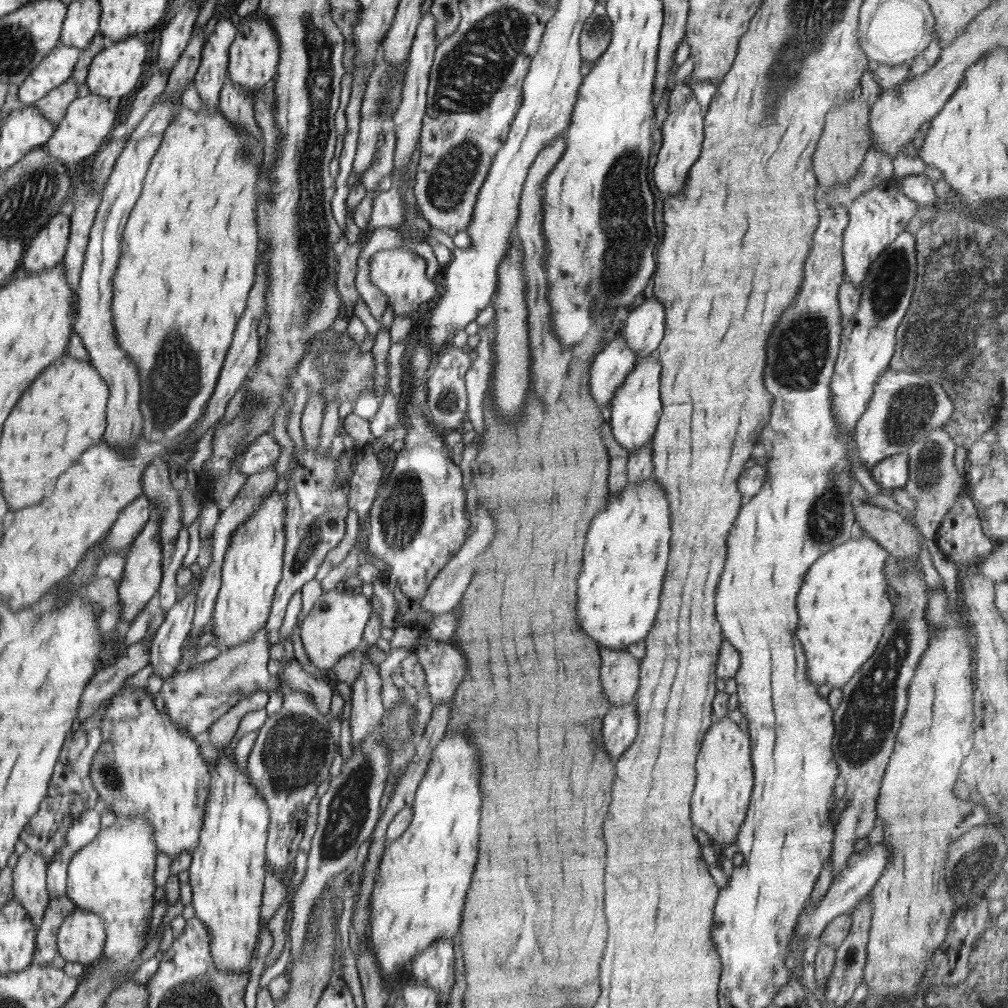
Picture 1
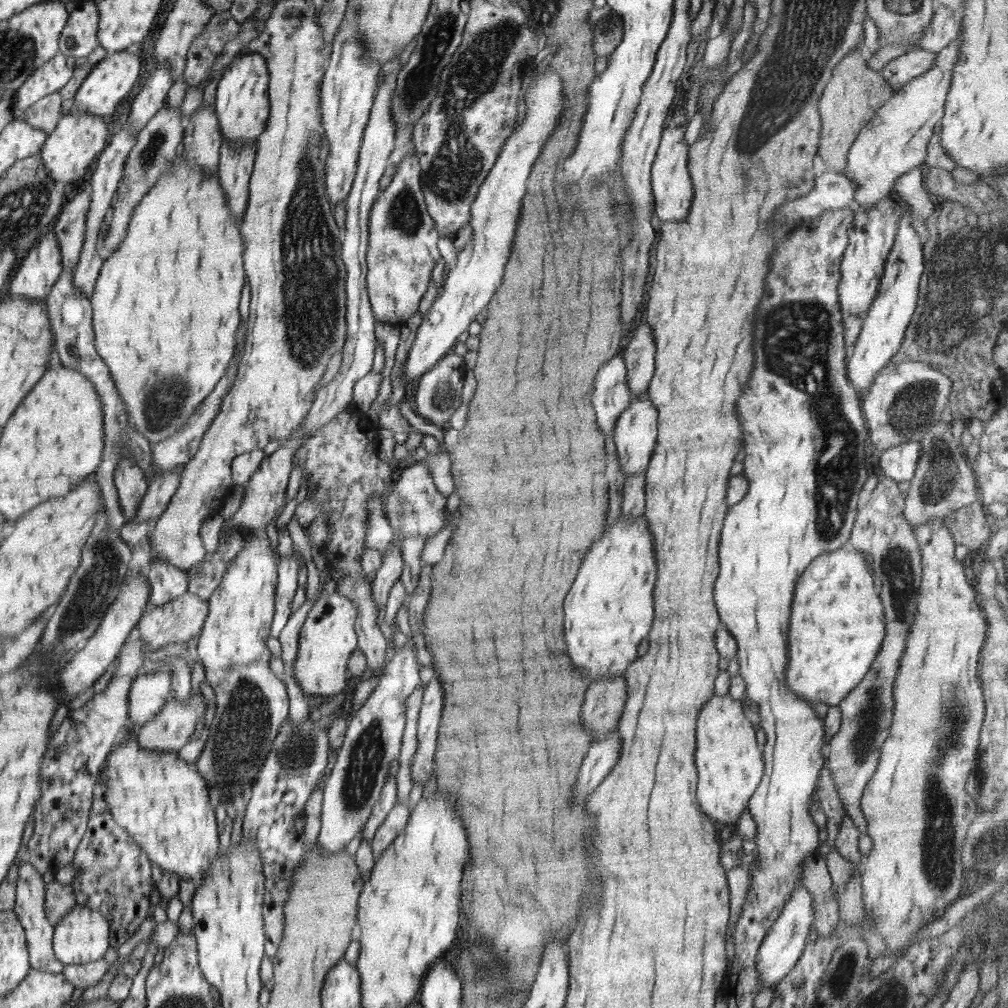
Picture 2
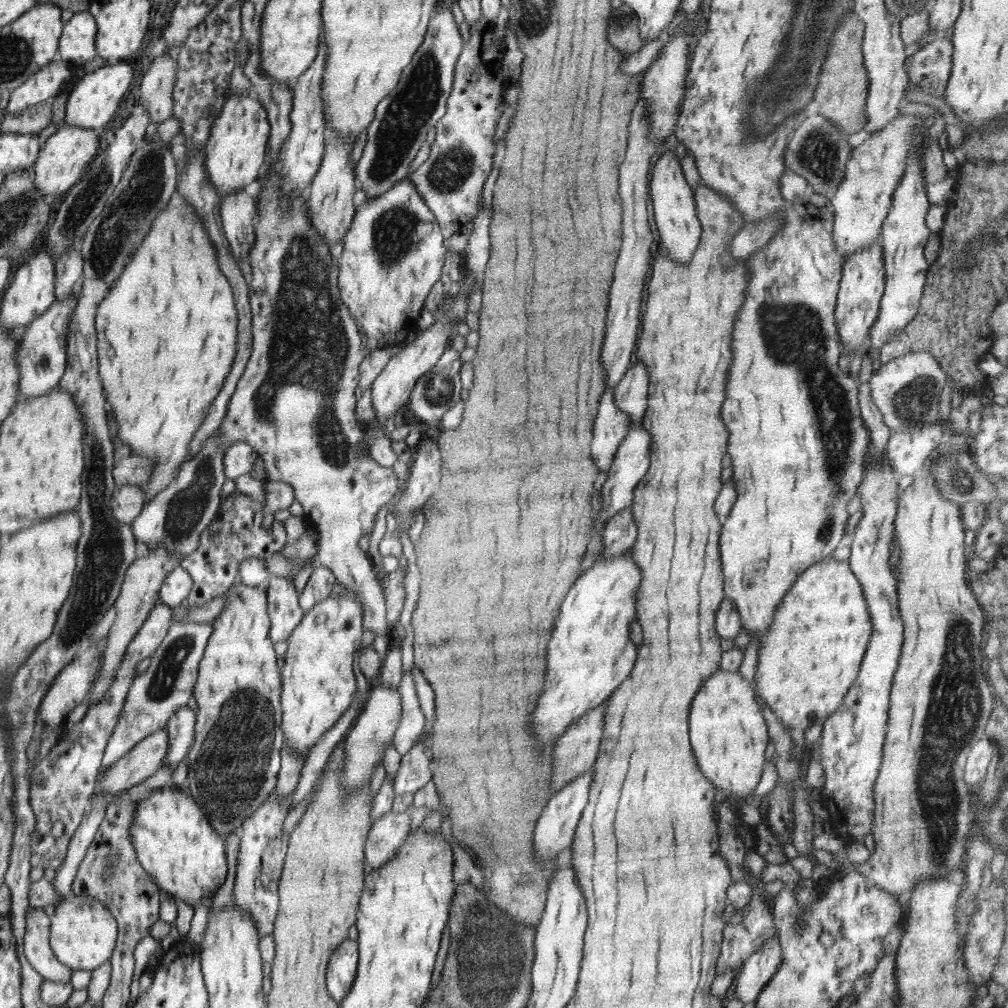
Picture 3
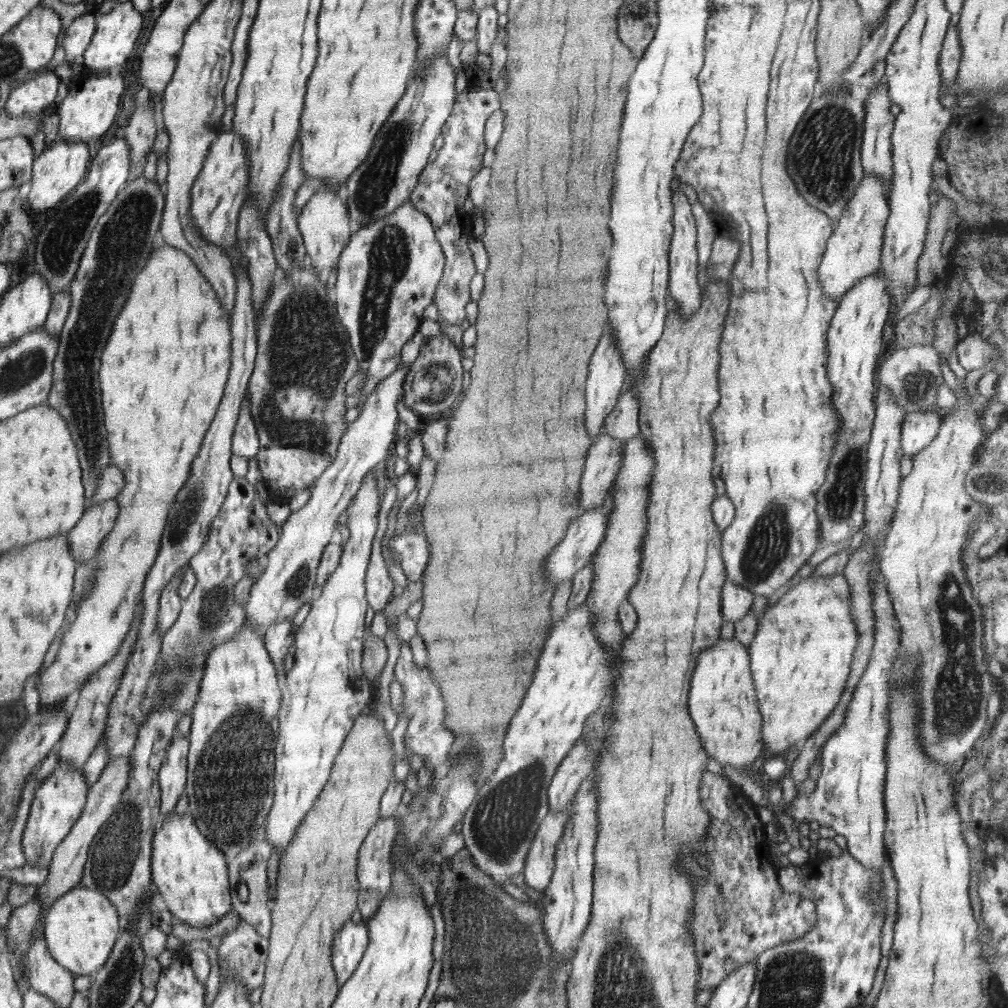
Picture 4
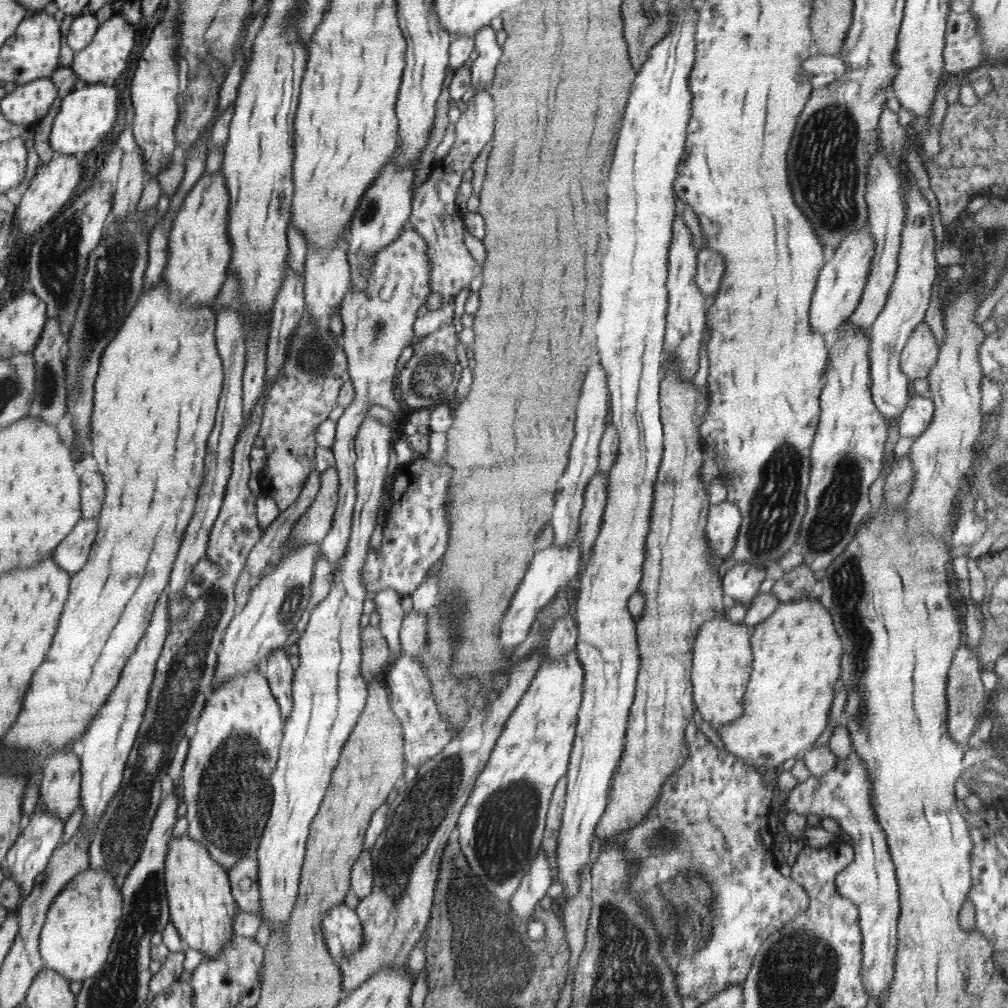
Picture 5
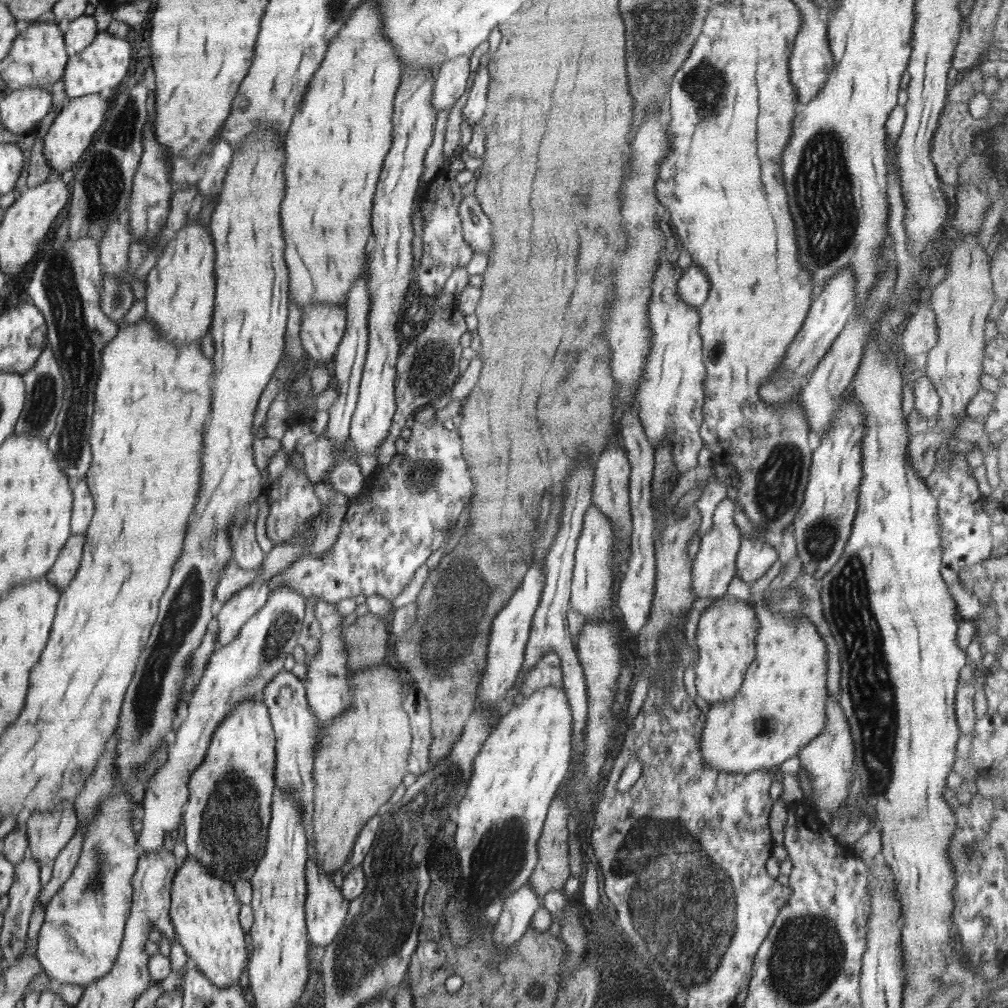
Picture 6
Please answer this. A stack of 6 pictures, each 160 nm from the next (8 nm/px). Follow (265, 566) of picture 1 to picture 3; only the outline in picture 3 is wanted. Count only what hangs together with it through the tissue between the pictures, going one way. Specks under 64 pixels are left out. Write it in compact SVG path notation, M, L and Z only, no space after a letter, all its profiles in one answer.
M239 579L225 592L225 607L221 610L221 613L211 621L212 632L209 634L206 648L204 649L204 655L202 661L199 664L199 672L195 686L193 688L193 696L196 698L198 704L198 710L196 710L195 721L195 734L194 741L190 749L190 753L187 757L188 766L188 788L187 792L194 802L200 806L200 810L208 816L208 822L213 826L214 830L219 833L222 838L228 838L229 832L240 830L243 822L251 817L252 813L256 813L258 806L262 806L270 796L272 792L276 791L277 776L281 769L280 747L283 745L282 736L282 715L283 710L281 706L282 695L282 676L281 671L278 668L278 658L274 652L274 645L271 641L269 630L271 627L266 585L256 585L255 587L244 584Z

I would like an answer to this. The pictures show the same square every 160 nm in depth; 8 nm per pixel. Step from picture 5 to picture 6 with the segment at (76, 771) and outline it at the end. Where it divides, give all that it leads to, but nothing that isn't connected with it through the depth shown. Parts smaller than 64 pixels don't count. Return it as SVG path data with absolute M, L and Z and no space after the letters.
M62 800L54 812L34 813L27 820L29 847L26 852L39 864L55 860L75 835L77 824L74 805L68 800Z

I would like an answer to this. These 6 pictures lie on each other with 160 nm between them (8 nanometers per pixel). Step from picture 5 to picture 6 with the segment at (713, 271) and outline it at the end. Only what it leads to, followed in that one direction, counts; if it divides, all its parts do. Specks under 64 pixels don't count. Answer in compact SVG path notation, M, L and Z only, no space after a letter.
M692 261L679 280L679 293L692 308L700 308L710 290L708 275L696 261Z

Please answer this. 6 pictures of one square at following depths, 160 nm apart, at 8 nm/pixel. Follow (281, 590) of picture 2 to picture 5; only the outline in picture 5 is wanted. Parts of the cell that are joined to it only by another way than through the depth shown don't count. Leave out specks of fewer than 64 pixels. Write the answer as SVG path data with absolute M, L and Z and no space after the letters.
M284 647L271 650L268 654L268 664L264 668L264 674L273 698L276 698L280 706L282 722L288 722L290 711L294 708L292 701L292 682L294 680L294 668L292 668L289 655Z

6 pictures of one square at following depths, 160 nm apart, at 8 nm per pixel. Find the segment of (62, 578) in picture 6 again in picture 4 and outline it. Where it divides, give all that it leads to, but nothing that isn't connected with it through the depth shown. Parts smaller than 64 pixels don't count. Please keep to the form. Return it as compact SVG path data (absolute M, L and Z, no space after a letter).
M111 498L88 508L82 520L67 533L71 553L76 562L87 563L96 558L96 550L119 518L119 502Z

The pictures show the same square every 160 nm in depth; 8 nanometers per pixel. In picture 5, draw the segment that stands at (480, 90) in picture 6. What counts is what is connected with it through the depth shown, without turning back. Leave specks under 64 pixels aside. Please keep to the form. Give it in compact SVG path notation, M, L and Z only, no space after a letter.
M483 26L475 34L475 48L478 58L471 65L471 82L473 86L482 88L495 77L495 68L501 59L503 50L496 43L496 31L492 26Z

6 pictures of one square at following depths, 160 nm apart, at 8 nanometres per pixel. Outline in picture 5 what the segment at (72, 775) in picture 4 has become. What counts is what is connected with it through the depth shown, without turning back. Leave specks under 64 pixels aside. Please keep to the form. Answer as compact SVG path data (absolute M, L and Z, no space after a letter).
M36 808L26 819L23 825L23 832L19 834L18 840L8 852L4 865L11 871L10 878L21 886L21 902L34 890L34 878L44 872L51 862L54 850L58 848L62 835L64 834L64 822L52 813Z

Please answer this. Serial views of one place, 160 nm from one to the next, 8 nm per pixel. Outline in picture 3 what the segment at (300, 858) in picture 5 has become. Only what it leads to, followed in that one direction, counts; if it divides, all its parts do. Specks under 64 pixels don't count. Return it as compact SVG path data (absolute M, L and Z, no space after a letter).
M327 597L323 601L316 603L316 606L313 606L303 617L302 620L300 621L300 624L296 626L296 628L292 631L292 634L287 638L287 643L288 643L288 648L286 651L286 660L284 667L281 670L281 676L282 676L282 695L281 695L281 706L283 710L283 715L282 715L282 736L283 736L283 744L286 745L290 750L293 755L298 755L302 760L303 760L303 766L304 762L306 760L306 757L308 756L308 748L310 746L313 746L316 744L321 737L324 735L325 732L333 728L335 724L337 724L338 720L342 717L342 713L345 712L345 710L348 710L350 708L350 705L354 702L356 693L357 693L357 681L356 681L356 676L354 675L354 656L356 656L356 651L360 649L362 646L362 634L364 634L364 628L363 628L363 614L361 611L361 606L357 603L357 601L352 598L352 597Z

